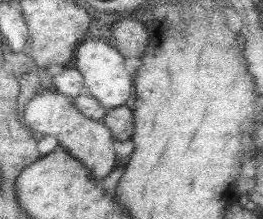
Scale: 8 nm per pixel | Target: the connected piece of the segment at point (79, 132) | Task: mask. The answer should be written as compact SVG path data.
M54 92L34 95L19 113L20 120L36 136L51 135L57 145L63 147L68 155L77 159L93 176L100 180L112 171L116 156L113 150L114 139L101 121L88 119L73 105L73 100Z

